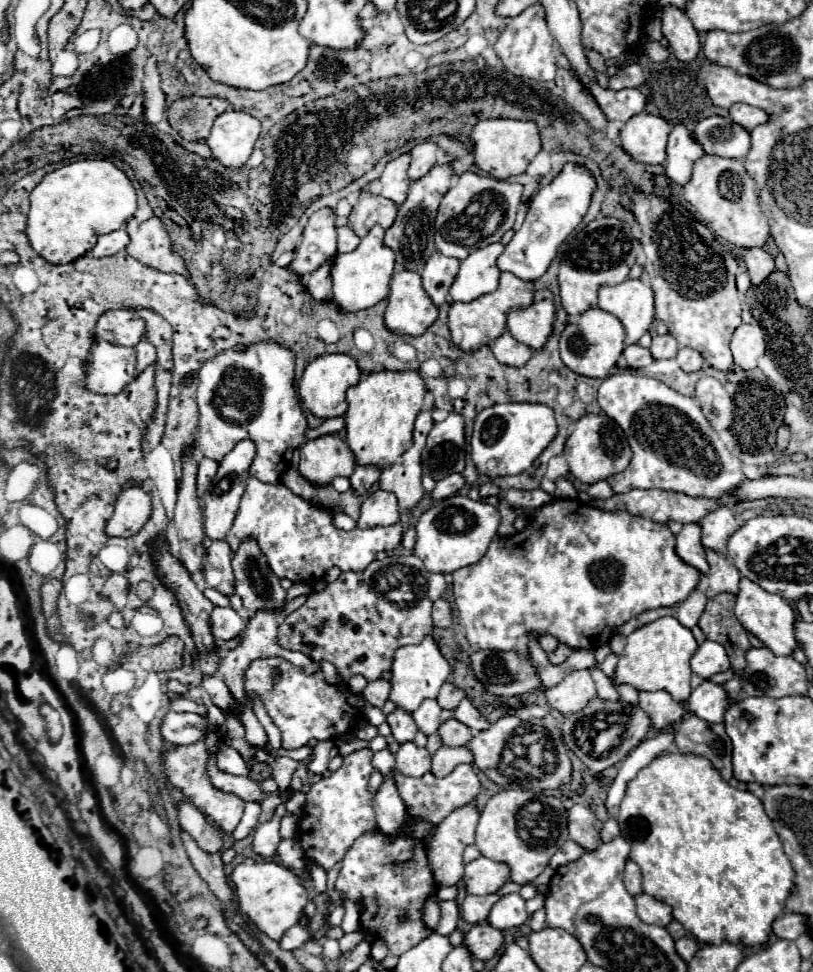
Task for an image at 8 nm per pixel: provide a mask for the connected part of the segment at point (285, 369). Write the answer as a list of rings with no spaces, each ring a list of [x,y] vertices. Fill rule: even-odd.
[[[271,340],[223,352],[207,360],[199,370],[199,430],[197,448],[217,464],[241,440],[255,444],[255,458],[249,476],[267,484],[281,484],[281,474],[289,470],[291,450],[305,442],[307,420],[293,388],[295,356],[291,350]]]

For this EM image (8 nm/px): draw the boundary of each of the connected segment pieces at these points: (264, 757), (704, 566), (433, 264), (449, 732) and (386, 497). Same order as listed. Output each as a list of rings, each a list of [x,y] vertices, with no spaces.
[[[256,748],[256,755],[247,763],[247,767],[257,762],[267,762],[271,764],[271,768],[273,768],[273,780],[279,784],[277,794],[283,794],[283,792],[287,790],[287,786],[291,784],[293,772],[299,768],[299,762],[297,762],[297,760],[291,760],[291,758],[287,758],[287,756],[273,756],[259,748]]]
[[[685,524],[677,534],[675,554],[689,566],[697,568],[703,576],[709,574],[709,564],[705,560],[705,548],[701,544],[701,528],[699,524]]]
[[[441,252],[433,254],[427,260],[427,264],[421,272],[421,280],[423,280],[423,288],[425,288],[427,296],[433,300],[435,306],[445,302],[449,288],[453,284],[453,276],[457,274],[457,268],[459,268],[459,260],[441,256]]]
[[[449,718],[441,722],[439,736],[445,746],[465,746],[473,738],[473,732],[465,724],[457,722],[455,718]]]
[[[375,490],[361,504],[361,516],[357,520],[357,528],[391,526],[399,522],[399,516],[401,512],[397,508],[397,498],[391,492]]]

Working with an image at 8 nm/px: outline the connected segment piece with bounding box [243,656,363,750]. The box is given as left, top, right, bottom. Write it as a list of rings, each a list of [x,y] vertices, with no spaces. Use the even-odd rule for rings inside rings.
[[[279,656],[253,660],[243,676],[245,690],[261,698],[273,724],[281,730],[281,748],[285,750],[301,748],[309,740],[337,740],[353,730],[357,716],[363,716],[363,710],[351,706],[337,686],[323,680],[321,672],[307,676]]]

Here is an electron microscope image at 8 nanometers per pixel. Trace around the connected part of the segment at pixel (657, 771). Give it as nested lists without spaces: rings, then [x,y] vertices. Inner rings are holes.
[[[661,754],[657,756],[657,760],[653,760],[647,768],[643,768],[629,784],[627,784],[627,794],[621,802],[619,814],[617,814],[617,822],[621,828],[621,834],[631,842],[631,860],[639,864],[641,872],[643,872],[643,892],[653,896],[655,900],[671,906],[671,914],[673,920],[677,920],[689,934],[695,936],[695,940],[705,942],[705,944],[721,944],[721,942],[731,942],[737,946],[765,946],[769,942],[771,936],[771,926],[777,918],[781,918],[783,908],[787,904],[787,898],[795,892],[795,872],[791,868],[791,862],[787,858],[787,854],[783,852],[781,840],[773,828],[773,822],[767,818],[763,804],[757,796],[753,796],[751,792],[743,792],[739,788],[729,786],[725,780],[721,780],[719,772],[709,764],[709,760],[705,760],[703,756],[693,756],[693,754]]]

